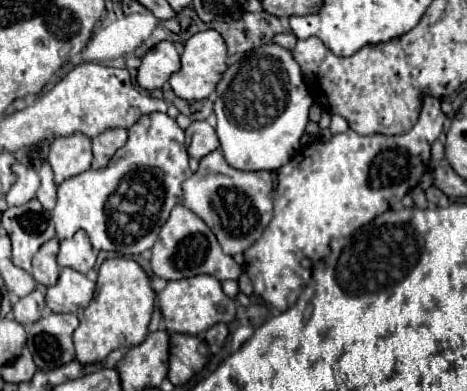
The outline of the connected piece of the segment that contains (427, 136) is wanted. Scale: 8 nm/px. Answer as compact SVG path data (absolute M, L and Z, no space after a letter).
M423 96L423 110L417 120L417 124L403 134L385 136L385 134L373 134L373 136L361 136L355 130L347 130L343 134L333 134L327 142L313 142L307 146L299 156L295 156L289 164L277 168L273 172L273 196L275 196L275 214L265 232L261 234L261 240L253 244L253 248L247 248L243 270L253 282L255 294L261 296L265 302L279 310L287 310L287 296L293 290L301 290L309 284L311 270L301 266L303 258L327 258L331 252L331 240L351 236L361 226L369 224L373 218L377 218L381 212L389 210L389 204L393 198L399 196L399 200L411 192L413 186L417 186L425 174L425 170L431 164L431 146L443 132L445 114L441 110L441 104L433 96Z

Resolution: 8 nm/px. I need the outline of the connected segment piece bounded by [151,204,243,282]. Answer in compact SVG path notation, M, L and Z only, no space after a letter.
M177 204L171 210L167 222L163 224L159 240L151 248L151 268L153 274L163 280L181 280L197 274L209 274L223 282L223 280L239 280L243 272L241 266L221 250L211 228L183 204Z

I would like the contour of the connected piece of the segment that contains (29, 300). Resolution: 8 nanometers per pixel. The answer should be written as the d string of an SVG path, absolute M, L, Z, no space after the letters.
M33 290L31 294L19 298L17 304L13 304L13 316L23 326L31 326L43 314L45 314L45 294L39 290Z

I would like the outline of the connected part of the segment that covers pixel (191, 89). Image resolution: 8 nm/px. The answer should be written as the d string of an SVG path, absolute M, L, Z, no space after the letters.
M205 30L205 32L193 34L185 42L185 50L181 54L181 68L169 78L169 84L171 84L173 92L179 98L185 98L185 100L203 100L203 98L207 98L209 94L215 92L217 82L221 80L223 72L227 70L225 58L227 58L227 46L225 46L225 40L221 38L219 32Z

